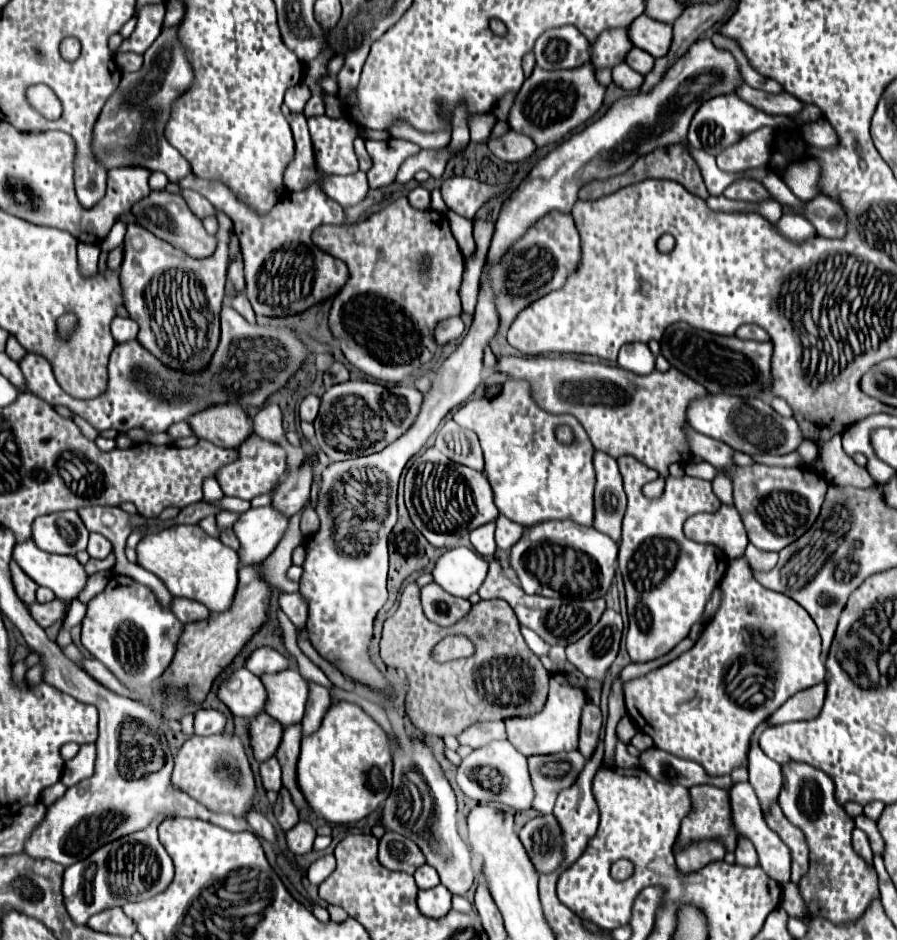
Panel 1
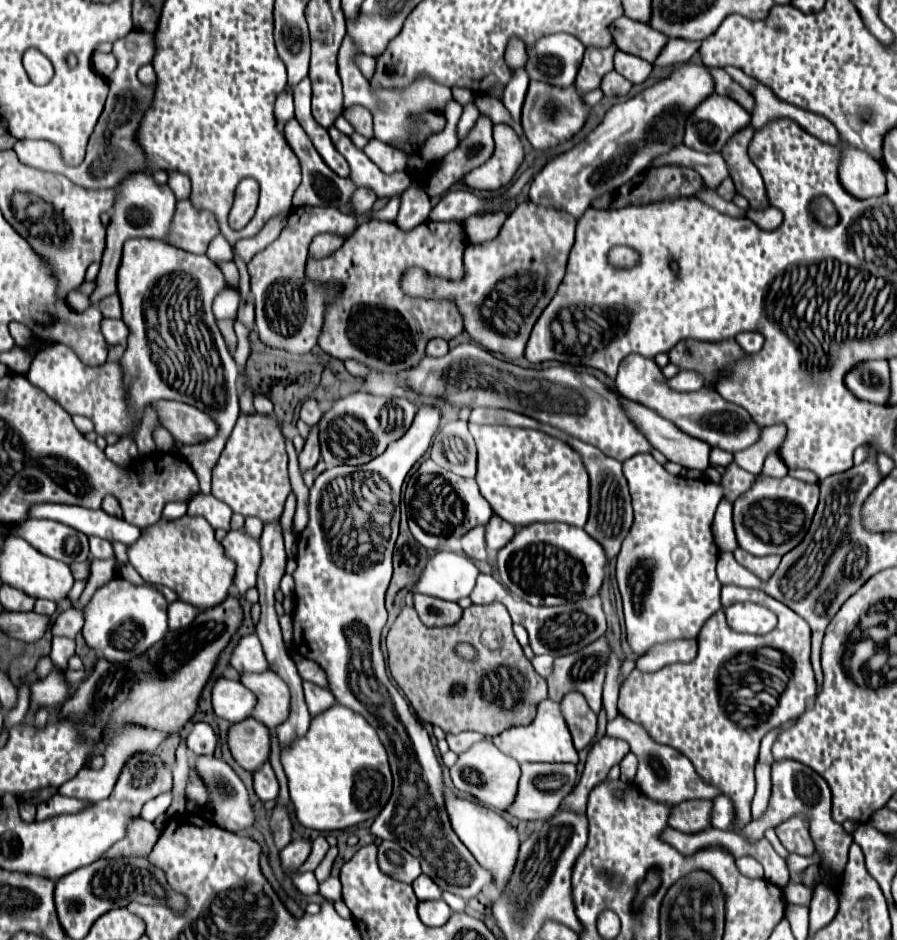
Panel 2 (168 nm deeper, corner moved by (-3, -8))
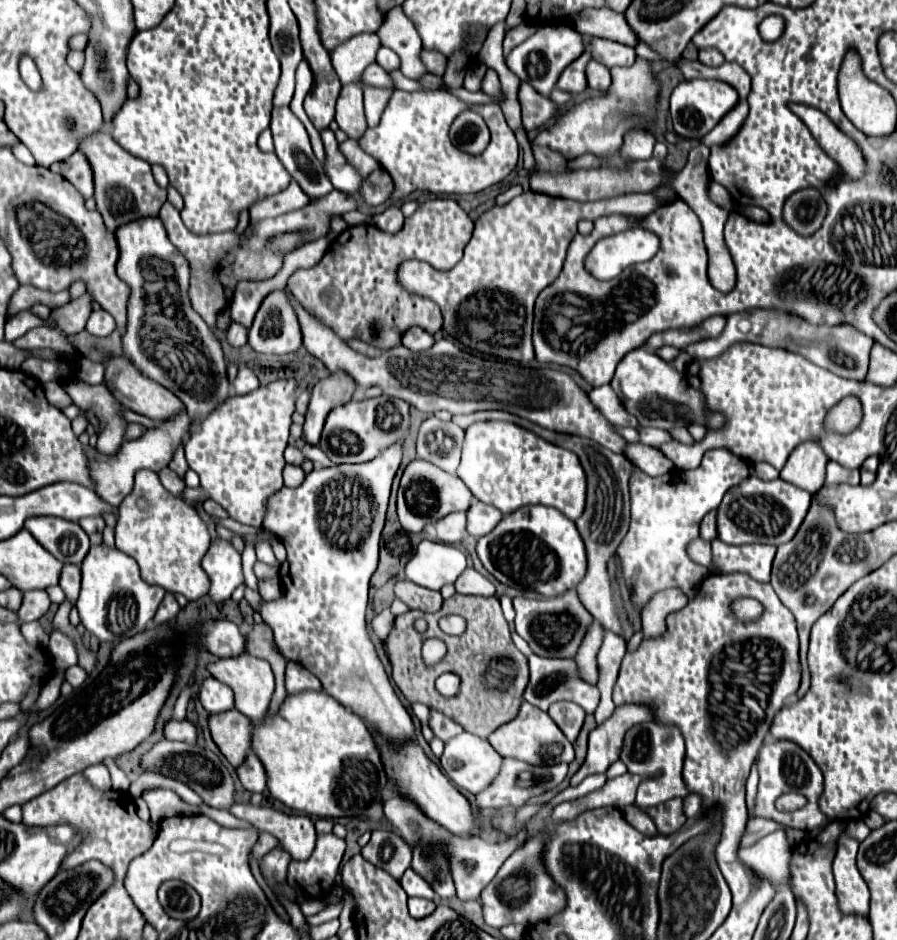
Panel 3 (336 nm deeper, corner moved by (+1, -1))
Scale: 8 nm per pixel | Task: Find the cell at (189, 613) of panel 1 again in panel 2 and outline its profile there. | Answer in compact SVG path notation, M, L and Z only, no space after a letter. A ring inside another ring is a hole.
M174 601L174 603L168 607L168 627L170 627L170 629L186 627L188 623L192 623L192 619L196 617L196 613L198 613L198 609L192 607L190 603Z

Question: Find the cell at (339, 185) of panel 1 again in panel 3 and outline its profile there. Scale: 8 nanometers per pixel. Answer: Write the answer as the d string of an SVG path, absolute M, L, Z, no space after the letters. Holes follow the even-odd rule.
M274 108L272 110L272 122L270 122L270 130L274 136L274 146L276 146L276 156L280 158L280 162L284 164L284 168L292 174L292 178L300 184L300 188L304 190L304 194L310 200L322 198L326 194L330 194L334 190L324 164L320 160L316 160L312 146L310 146L310 138L306 128L302 126L302 122L292 114L290 108Z

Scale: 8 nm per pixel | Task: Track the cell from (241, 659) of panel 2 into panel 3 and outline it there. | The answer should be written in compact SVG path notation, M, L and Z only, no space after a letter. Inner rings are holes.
M216 620L216 622L204 622L202 626L202 646L208 648L218 658L232 658L246 652L246 636L240 632L240 628L234 622L228 620Z

